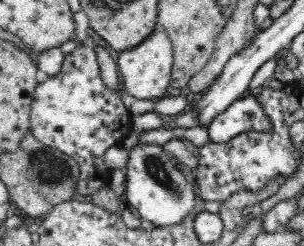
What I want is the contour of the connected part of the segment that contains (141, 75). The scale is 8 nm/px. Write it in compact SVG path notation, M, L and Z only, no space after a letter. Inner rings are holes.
M159 27L153 30L148 38L138 46L129 48L119 54L117 65L124 88L135 100L156 100L167 96L166 88L170 86L173 48L167 34Z

